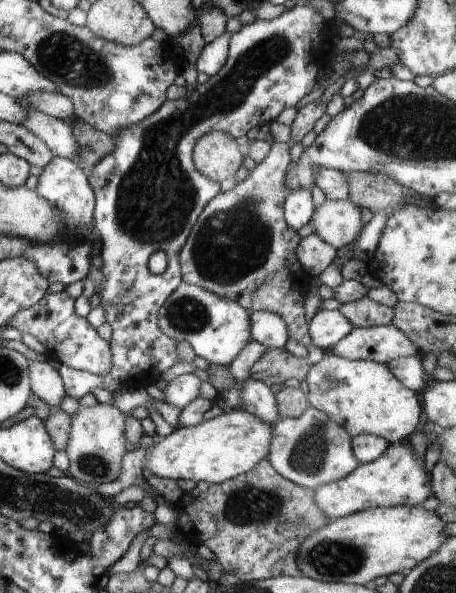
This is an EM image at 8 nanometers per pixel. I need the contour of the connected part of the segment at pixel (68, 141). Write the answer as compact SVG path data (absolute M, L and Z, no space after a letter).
M25 99L21 102L25 105L28 117L30 117L22 121L22 127L26 127L28 131L40 137L42 142L48 145L52 155L71 159L76 165L82 163L78 159L78 141L74 139L72 127L67 121L55 119L28 107Z

